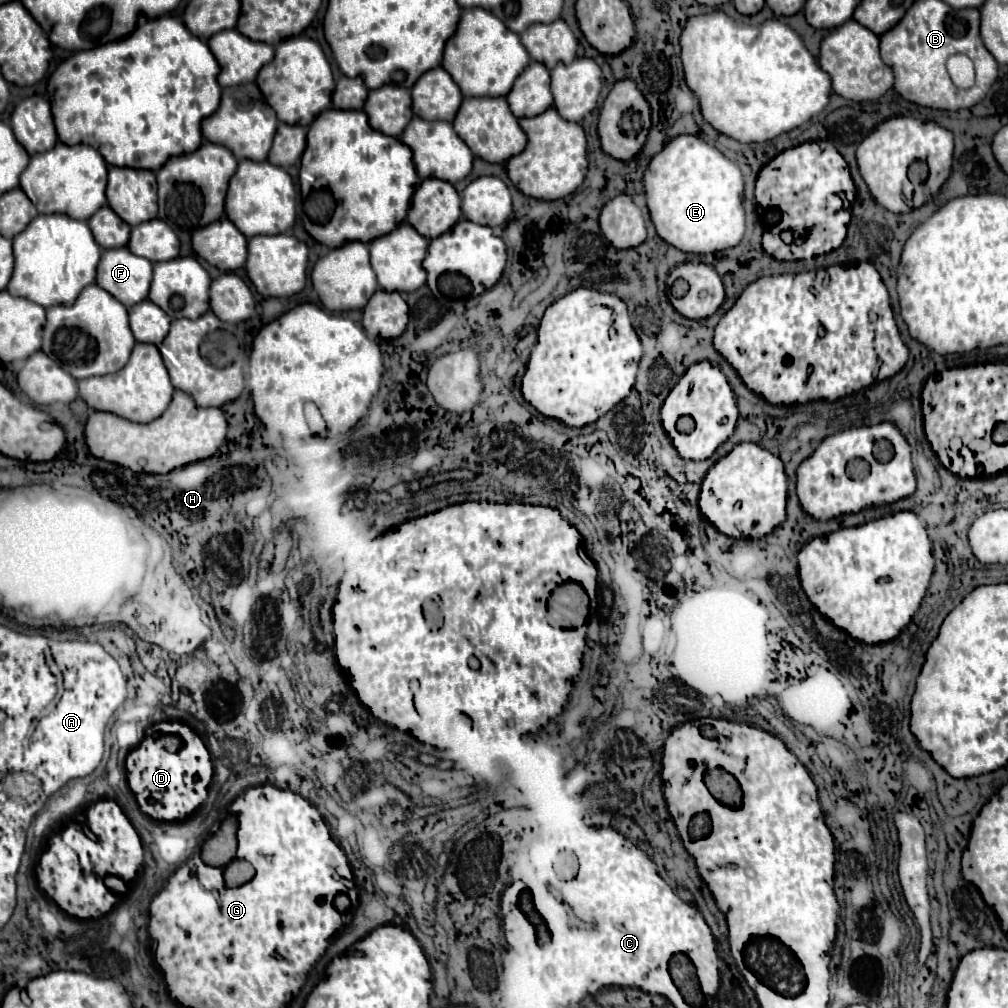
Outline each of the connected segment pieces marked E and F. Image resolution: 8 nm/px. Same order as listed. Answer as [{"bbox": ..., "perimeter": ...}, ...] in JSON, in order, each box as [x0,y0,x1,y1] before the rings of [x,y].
[{"bbox":[644,135,744,253],"perimeter":[[[678,135],[666,147],[654,155],[650,161],[646,173],[644,173],[644,183],[646,183],[646,199],[648,199],[648,209],[650,217],[656,225],[656,231],[660,239],[670,243],[672,247],[684,251],[684,253],[714,253],[714,251],[724,251],[730,247],[736,247],[744,235],[744,177],[740,167],[724,157],[716,147],[708,145],[700,137],[692,135]]]},{"bbox":[96,247,152,307],"perimeter":[[[126,247],[106,249],[98,263],[96,283],[116,297],[122,305],[132,307],[148,297],[152,281],[152,263],[130,253]]]}]

